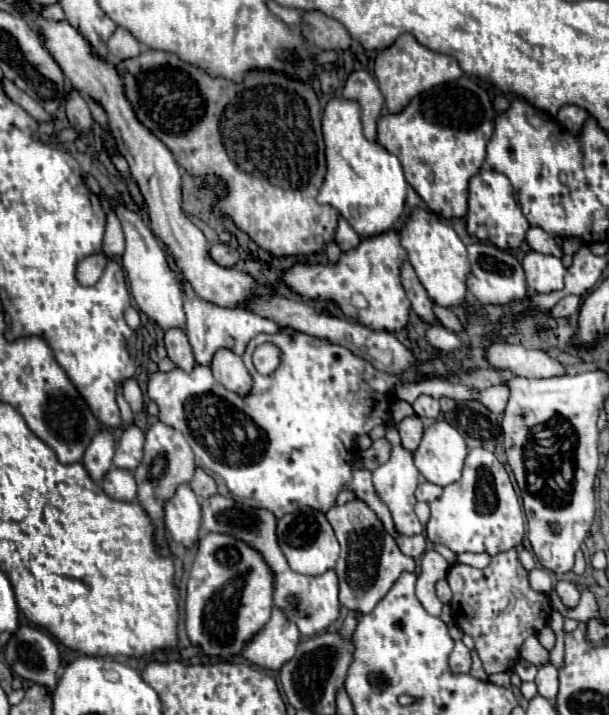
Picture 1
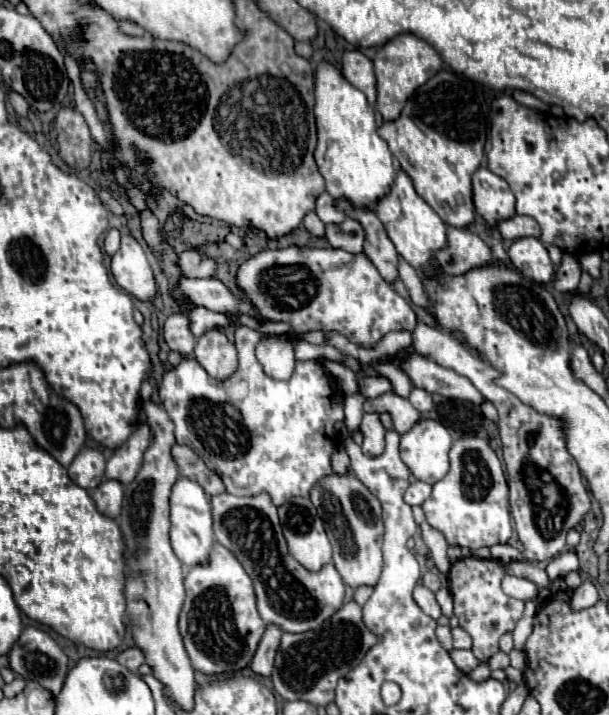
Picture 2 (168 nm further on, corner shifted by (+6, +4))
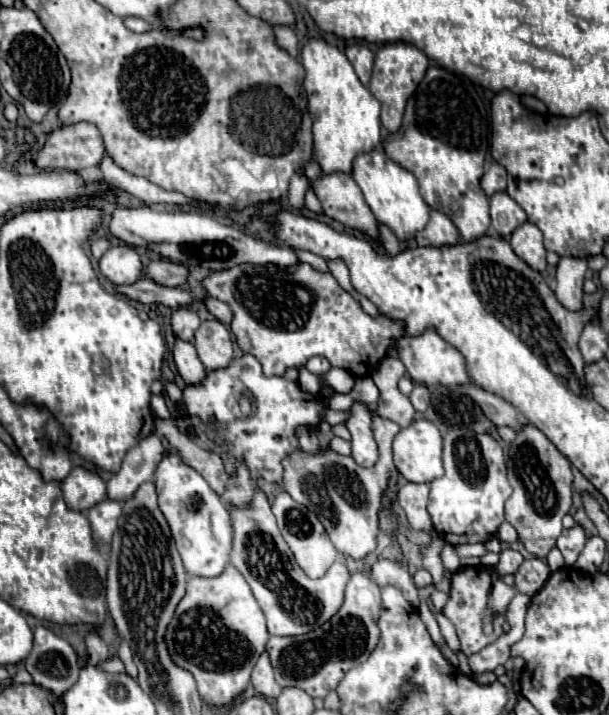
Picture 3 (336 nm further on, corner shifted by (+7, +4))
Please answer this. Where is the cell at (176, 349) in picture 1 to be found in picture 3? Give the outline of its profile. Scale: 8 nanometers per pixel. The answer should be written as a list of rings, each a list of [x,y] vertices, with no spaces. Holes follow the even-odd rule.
[[[177,308],[171,316],[173,334],[185,342],[193,342],[193,334],[199,328],[201,320],[191,308]]]

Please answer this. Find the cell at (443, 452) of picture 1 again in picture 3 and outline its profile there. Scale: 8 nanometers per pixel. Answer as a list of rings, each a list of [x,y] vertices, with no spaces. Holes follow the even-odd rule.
[[[415,420],[411,426],[399,430],[399,434],[393,440],[393,460],[401,476],[405,476],[409,482],[433,482],[435,478],[443,476],[443,438],[439,428],[429,420]]]

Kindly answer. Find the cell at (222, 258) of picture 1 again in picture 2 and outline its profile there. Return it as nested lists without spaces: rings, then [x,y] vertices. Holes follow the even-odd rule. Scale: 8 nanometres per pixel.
[[[186,250],[178,256],[178,268],[184,278],[210,278],[216,272],[216,264],[204,258],[196,250]]]

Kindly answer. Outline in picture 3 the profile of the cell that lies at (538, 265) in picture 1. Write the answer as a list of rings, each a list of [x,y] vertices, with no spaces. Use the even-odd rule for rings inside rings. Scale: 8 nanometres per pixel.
[[[525,222],[511,234],[511,248],[513,252],[527,262],[533,270],[543,272],[547,268],[545,260],[545,246],[543,246],[543,234],[533,226],[531,222]]]

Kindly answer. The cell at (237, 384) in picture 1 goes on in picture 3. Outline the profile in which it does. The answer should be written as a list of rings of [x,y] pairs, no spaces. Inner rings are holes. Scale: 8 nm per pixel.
[[[219,320],[201,322],[195,332],[195,348],[207,372],[227,368],[233,360],[231,334]]]

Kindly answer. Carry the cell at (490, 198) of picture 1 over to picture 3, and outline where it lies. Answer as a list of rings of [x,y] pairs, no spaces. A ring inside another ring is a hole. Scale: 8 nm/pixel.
[[[493,162],[491,168],[481,178],[481,188],[485,190],[485,194],[489,198],[497,192],[505,192],[507,190],[507,172],[505,172],[505,168],[499,166],[497,162]]]

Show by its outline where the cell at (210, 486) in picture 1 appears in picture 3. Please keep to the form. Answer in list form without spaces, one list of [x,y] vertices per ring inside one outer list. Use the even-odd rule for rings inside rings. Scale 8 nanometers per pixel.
[[[155,420],[155,434],[163,440],[167,440],[169,448],[193,470],[197,470],[207,484],[215,490],[215,494],[223,496],[227,490],[227,474],[223,468],[223,462],[217,454],[203,450],[199,444],[195,444],[191,438],[181,434],[171,420]]]

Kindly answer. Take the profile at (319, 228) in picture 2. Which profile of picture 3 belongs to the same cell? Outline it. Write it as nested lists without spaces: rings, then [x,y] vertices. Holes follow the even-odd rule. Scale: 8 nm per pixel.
[[[297,172],[293,178],[291,178],[291,184],[289,184],[289,202],[295,210],[303,210],[305,208],[305,192],[309,188],[309,182],[307,178],[303,176],[303,172]]]

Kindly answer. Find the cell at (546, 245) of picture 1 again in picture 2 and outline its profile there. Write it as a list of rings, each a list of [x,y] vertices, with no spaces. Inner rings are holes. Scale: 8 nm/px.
[[[520,214],[498,222],[496,228],[502,234],[502,238],[508,238],[508,240],[518,240],[524,236],[536,236],[536,238],[540,236],[538,222],[530,216],[520,216]]]

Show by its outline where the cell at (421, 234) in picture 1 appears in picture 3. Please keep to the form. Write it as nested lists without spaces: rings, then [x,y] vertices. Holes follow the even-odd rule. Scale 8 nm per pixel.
[[[373,150],[369,154],[357,156],[353,166],[353,178],[361,188],[365,202],[373,210],[377,222],[391,228],[399,240],[413,240],[413,236],[429,224],[429,206],[419,194],[415,176],[401,164],[393,162],[383,150]]]

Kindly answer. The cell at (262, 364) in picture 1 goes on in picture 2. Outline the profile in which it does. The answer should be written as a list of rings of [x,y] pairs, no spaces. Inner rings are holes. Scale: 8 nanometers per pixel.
[[[284,248],[284,250],[262,250],[248,258],[236,272],[236,286],[250,298],[250,304],[256,310],[268,310],[268,316],[258,318],[270,318],[270,322],[285,322],[292,327],[290,333],[294,334],[266,334],[260,338],[256,346],[256,356],[260,364],[264,366],[264,372],[270,378],[286,380],[294,372],[294,346],[300,338],[300,334],[322,330],[322,332],[338,332],[346,336],[350,342],[360,344],[364,348],[376,346],[388,332],[394,330],[408,330],[412,332],[416,328],[416,314],[406,304],[404,298],[400,298],[390,284],[378,274],[374,264],[366,258],[364,252],[350,254],[344,250],[320,250],[320,248]]]

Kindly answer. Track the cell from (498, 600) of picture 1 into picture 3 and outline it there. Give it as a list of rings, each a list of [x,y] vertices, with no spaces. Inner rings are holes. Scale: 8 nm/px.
[[[463,566],[457,572],[453,572],[453,576],[451,576],[451,594],[449,594],[447,606],[443,608],[443,614],[453,622],[459,642],[461,642],[461,650],[467,656],[471,656],[471,654],[483,650],[485,646],[489,646],[491,642],[495,642],[501,636],[503,622],[507,620],[503,614],[497,614],[493,618],[493,634],[483,632],[483,612],[489,602],[491,586],[493,586],[493,578],[491,578],[491,572],[487,566]]]

